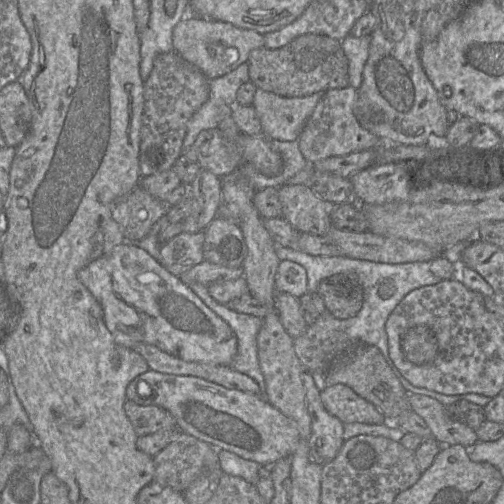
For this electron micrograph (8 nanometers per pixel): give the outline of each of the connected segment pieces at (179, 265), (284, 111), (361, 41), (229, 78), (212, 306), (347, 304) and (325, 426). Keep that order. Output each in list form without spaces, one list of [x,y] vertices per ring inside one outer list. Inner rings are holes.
[[[205,231],[181,233],[161,245],[159,263],[172,275],[181,277],[204,261]]]
[[[257,88],[252,105],[261,122],[262,136],[280,141],[297,141],[323,93],[283,97]]]
[[[347,35],[340,45],[348,59],[349,85],[358,89],[362,83],[362,73],[368,59],[370,35],[354,37]]]
[[[242,63],[233,71],[208,80],[209,98],[191,117],[183,140],[182,153],[191,148],[203,130],[217,128],[236,104],[236,94],[240,86],[250,81],[247,63]]]
[[[200,283],[188,285],[193,293],[218,317],[225,321],[237,338],[237,353],[229,367],[255,380],[261,396],[265,397],[265,380],[258,359],[257,335],[262,327],[262,319],[237,313],[216,302]]]
[[[339,273],[325,278],[320,282],[317,293],[324,300],[326,311],[340,320],[354,317],[363,305],[363,288],[354,273]]]
[[[303,371],[302,382],[305,387],[307,410],[311,417],[309,459],[324,466],[337,456],[345,442],[344,423],[324,407],[311,373]]]

